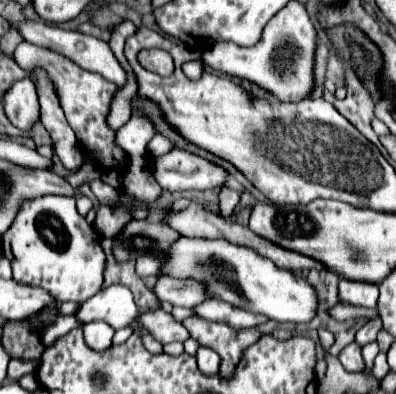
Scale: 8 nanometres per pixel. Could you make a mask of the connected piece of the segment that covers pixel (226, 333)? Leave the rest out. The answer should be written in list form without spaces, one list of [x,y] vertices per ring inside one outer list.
[[[200,317],[186,319],[184,327],[188,329],[190,337],[194,337],[200,345],[214,349],[220,355],[220,375],[222,377],[230,377],[234,373],[234,367],[238,365],[242,351],[260,337],[258,329],[234,331],[226,323],[206,321]]]

